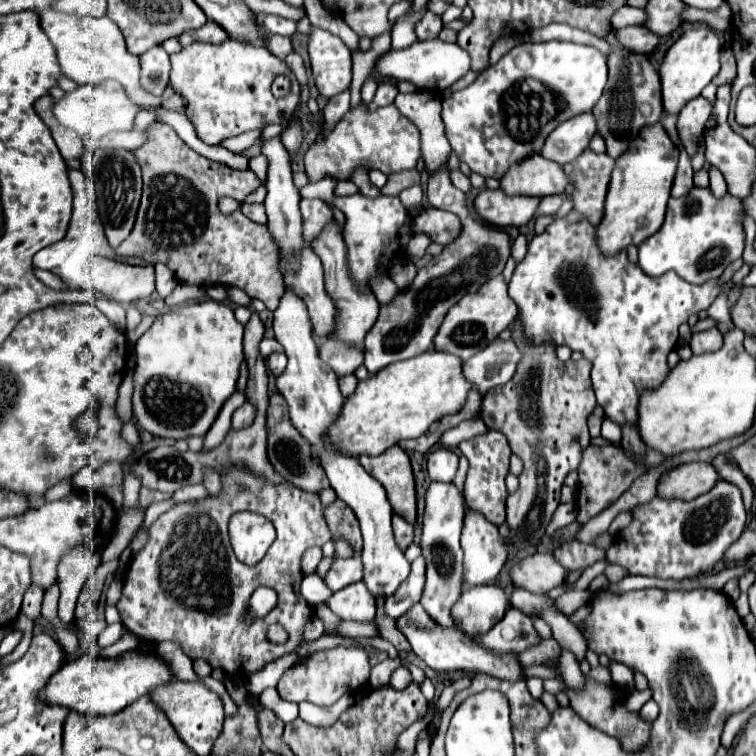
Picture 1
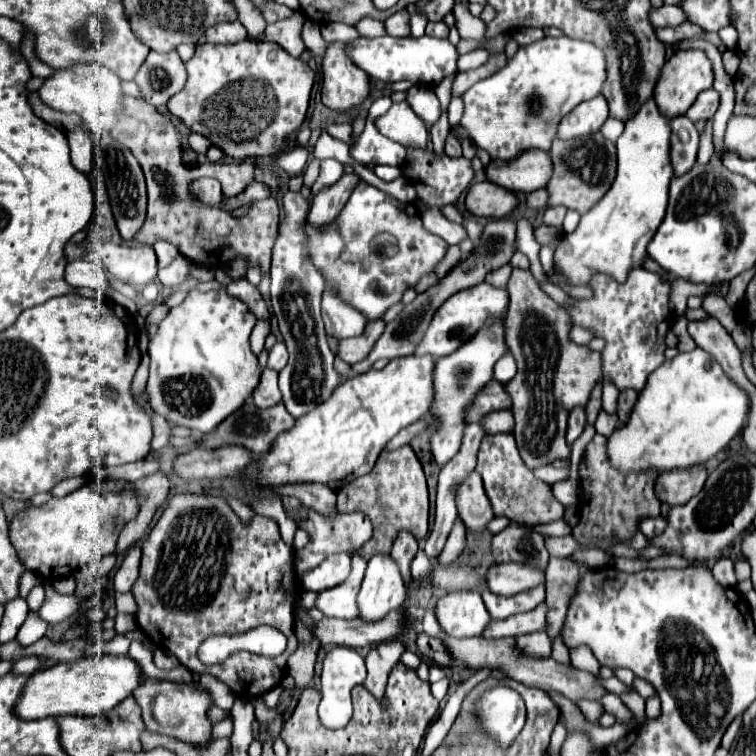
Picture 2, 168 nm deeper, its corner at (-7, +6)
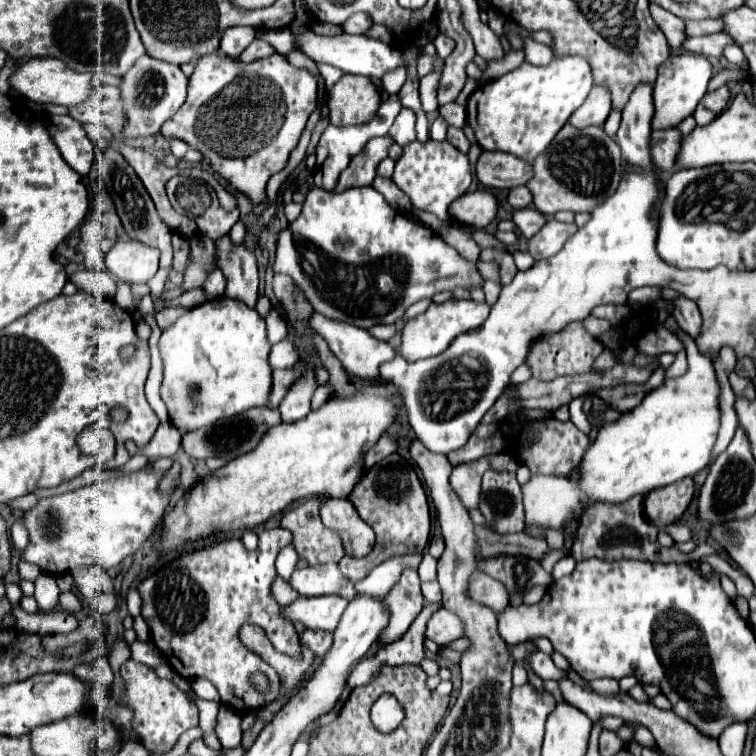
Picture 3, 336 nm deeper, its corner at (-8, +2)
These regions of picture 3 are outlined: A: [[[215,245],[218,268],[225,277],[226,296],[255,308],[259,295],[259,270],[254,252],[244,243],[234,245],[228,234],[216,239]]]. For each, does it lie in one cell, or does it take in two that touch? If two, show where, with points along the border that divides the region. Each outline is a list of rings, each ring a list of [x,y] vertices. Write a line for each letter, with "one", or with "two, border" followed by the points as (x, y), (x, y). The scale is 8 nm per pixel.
A: one

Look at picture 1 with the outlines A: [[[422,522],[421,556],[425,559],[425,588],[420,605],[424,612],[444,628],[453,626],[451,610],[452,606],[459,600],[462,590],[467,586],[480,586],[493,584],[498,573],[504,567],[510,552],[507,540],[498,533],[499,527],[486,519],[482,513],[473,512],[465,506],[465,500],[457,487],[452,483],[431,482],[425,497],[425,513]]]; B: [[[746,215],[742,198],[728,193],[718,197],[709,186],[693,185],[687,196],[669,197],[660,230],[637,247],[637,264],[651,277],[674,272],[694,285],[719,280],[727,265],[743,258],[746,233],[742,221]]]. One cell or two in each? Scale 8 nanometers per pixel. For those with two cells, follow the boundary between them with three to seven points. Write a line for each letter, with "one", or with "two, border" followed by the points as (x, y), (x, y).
A: two, border (467, 508), (463, 514), (459, 539), (462, 550), (462, 581), (464, 586)
B: one

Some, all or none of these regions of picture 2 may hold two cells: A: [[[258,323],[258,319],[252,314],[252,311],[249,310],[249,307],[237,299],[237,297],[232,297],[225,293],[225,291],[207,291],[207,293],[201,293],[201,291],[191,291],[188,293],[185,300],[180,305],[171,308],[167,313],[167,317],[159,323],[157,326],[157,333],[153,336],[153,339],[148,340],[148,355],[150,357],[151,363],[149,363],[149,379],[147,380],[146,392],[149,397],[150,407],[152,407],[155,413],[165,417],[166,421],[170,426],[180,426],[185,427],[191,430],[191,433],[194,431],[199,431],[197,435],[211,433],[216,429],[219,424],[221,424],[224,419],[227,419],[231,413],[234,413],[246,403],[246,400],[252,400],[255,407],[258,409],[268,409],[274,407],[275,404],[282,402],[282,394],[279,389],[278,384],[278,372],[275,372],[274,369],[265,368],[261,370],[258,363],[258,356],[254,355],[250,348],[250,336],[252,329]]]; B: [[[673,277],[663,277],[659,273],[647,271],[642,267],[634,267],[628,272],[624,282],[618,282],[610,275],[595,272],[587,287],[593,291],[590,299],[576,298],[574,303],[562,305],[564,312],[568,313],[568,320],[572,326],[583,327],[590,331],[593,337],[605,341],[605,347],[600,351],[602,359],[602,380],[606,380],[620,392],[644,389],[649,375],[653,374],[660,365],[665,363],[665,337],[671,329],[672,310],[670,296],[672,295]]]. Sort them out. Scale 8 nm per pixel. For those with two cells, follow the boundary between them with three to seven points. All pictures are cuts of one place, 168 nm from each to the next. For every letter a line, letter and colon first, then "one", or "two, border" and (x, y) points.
A: two, border (262, 370), (256, 387), (249, 395), (250, 399)
B: one

